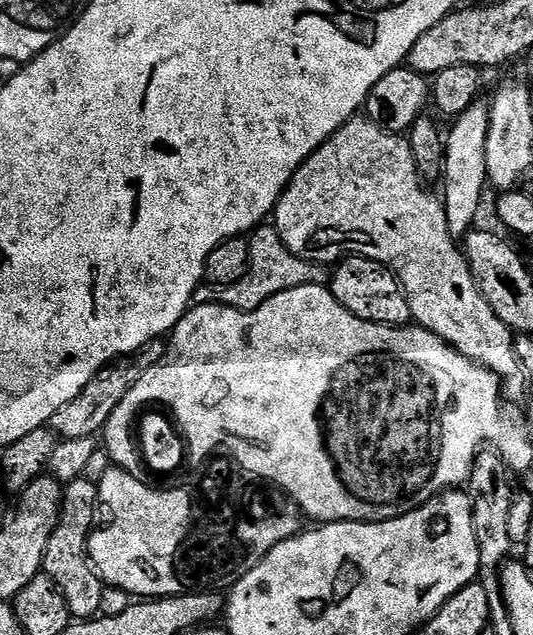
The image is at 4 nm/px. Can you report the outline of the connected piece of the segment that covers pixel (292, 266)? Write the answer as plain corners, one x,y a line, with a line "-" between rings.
265,223
257,226
249,238
251,247
251,263
242,279
229,286
223,286
216,297
219,304
234,306
236,309
252,312
262,305
266,299
281,294
282,291
302,285
327,286
331,282
331,270
324,265
306,262
294,255
281,241
281,234
274,225

